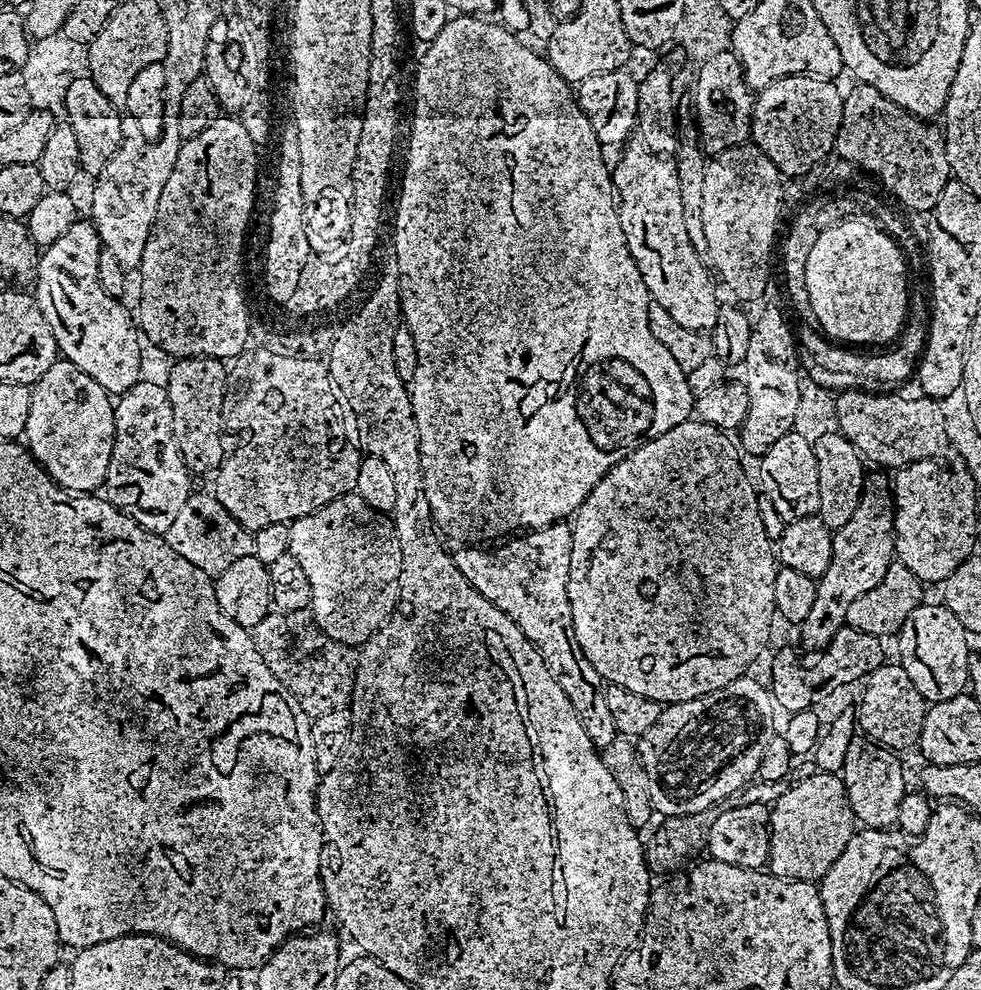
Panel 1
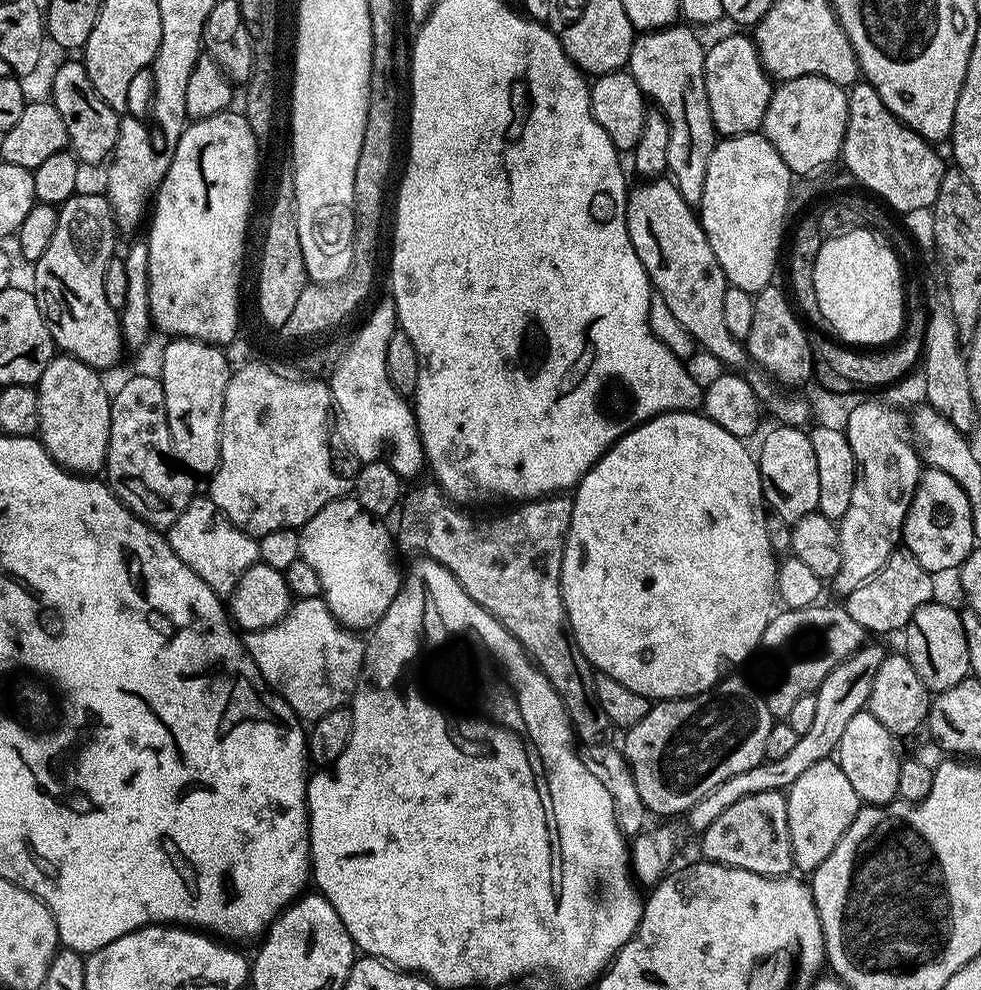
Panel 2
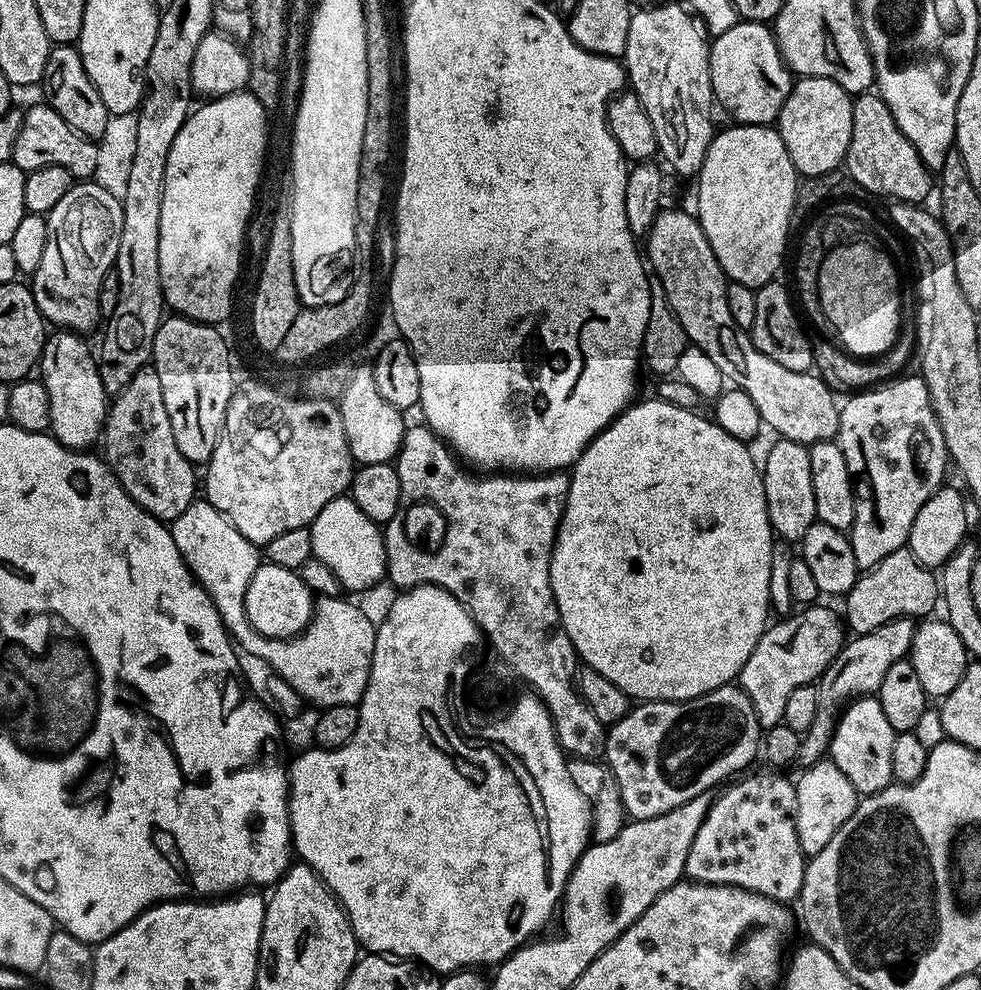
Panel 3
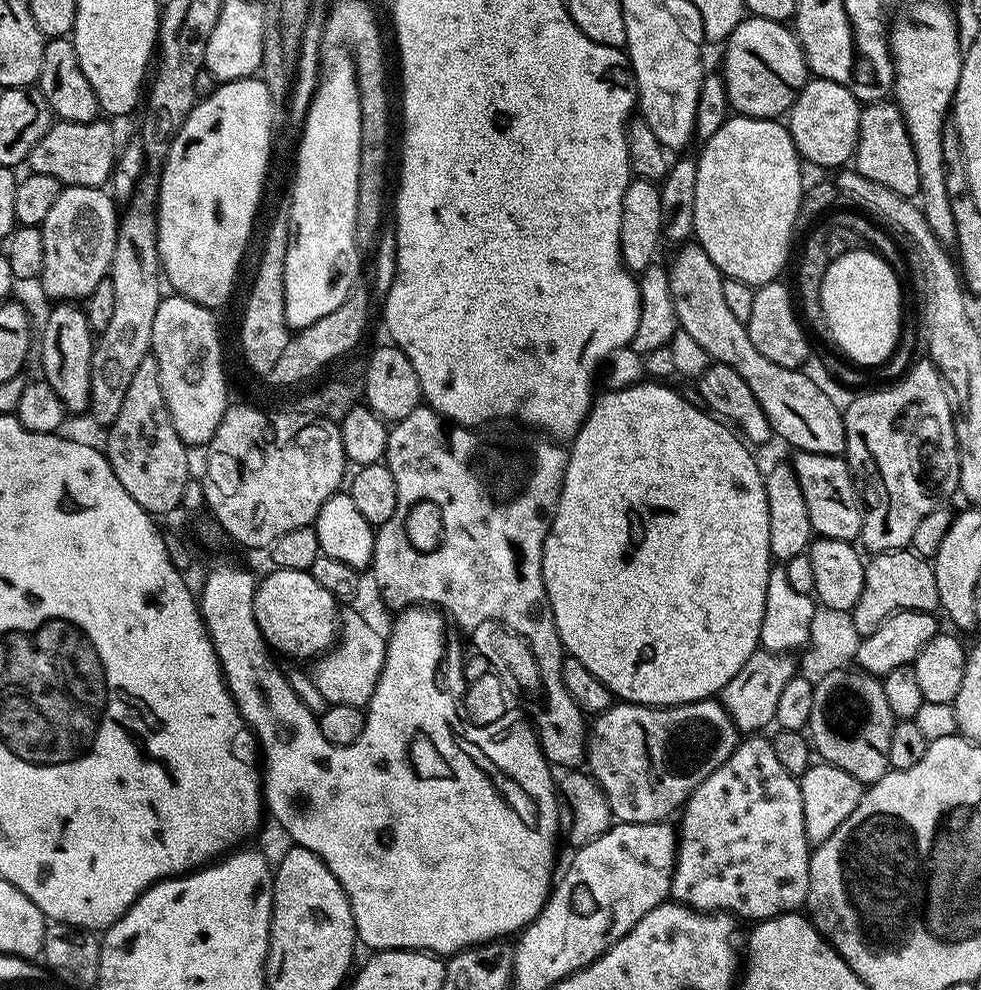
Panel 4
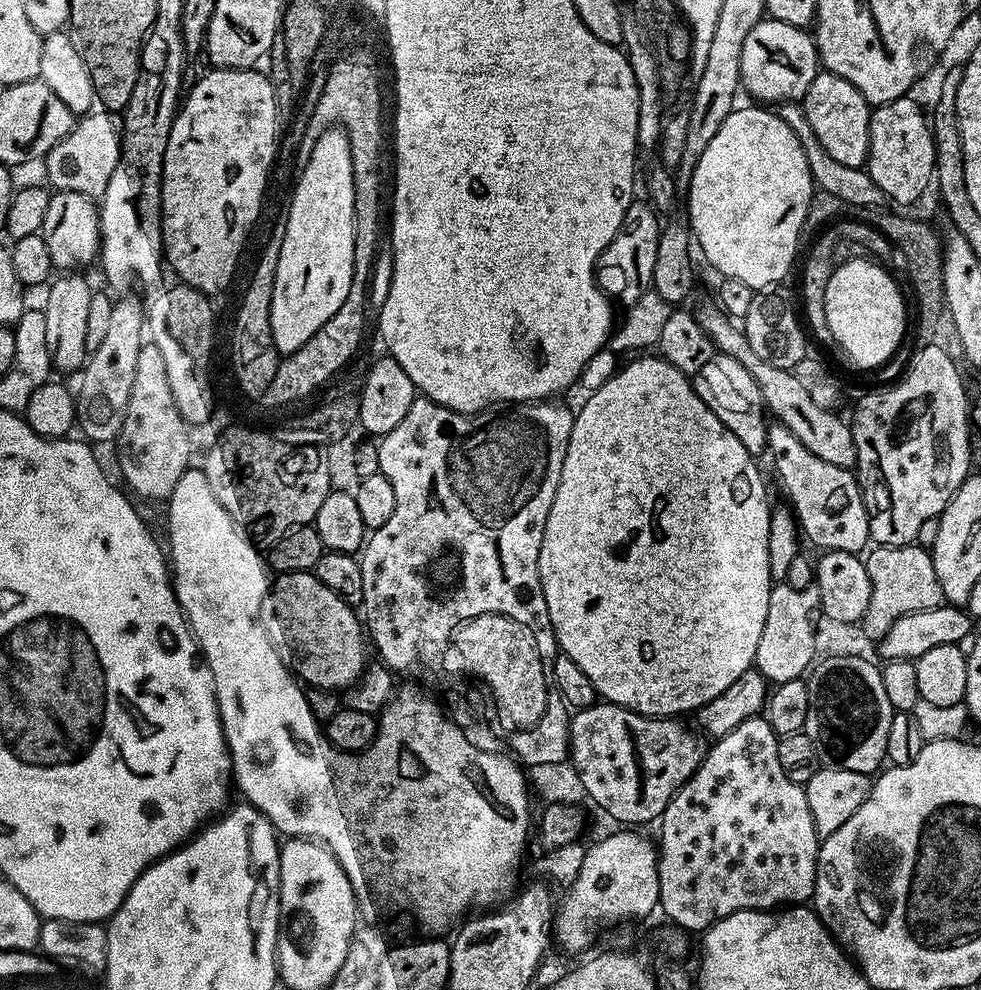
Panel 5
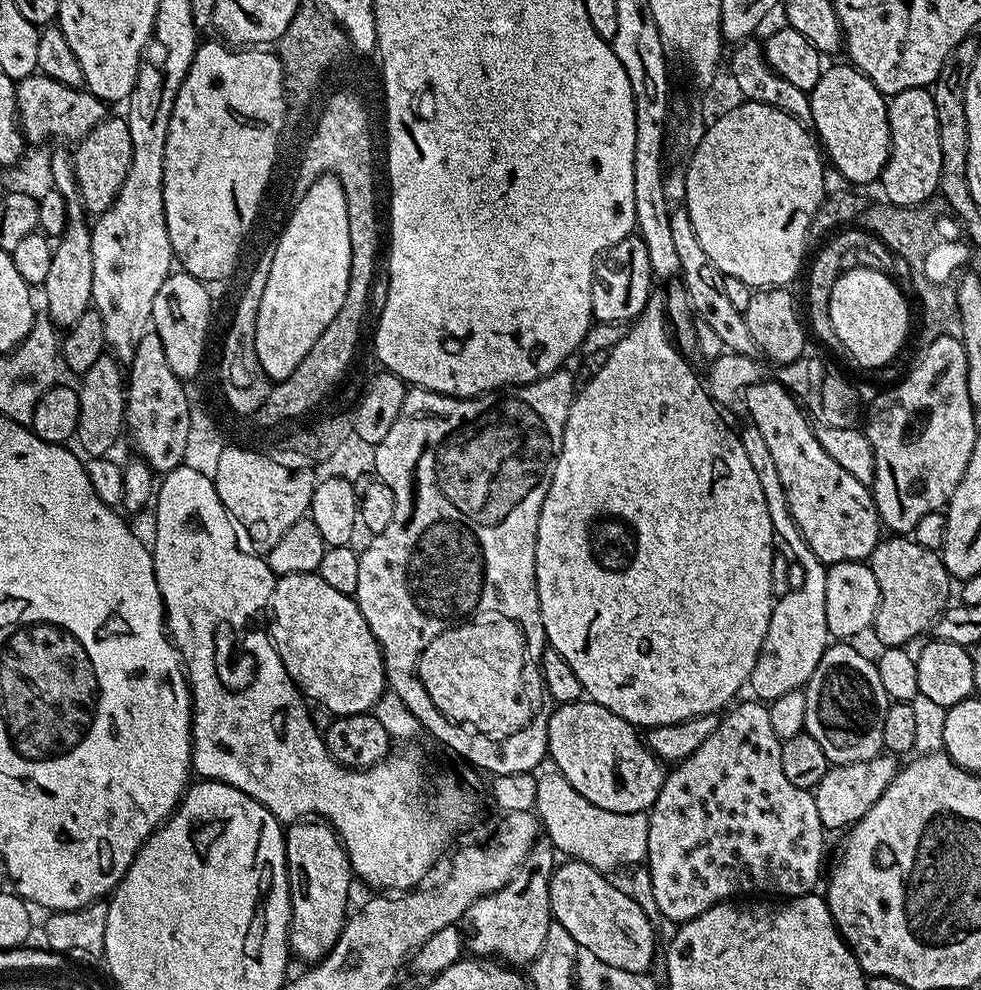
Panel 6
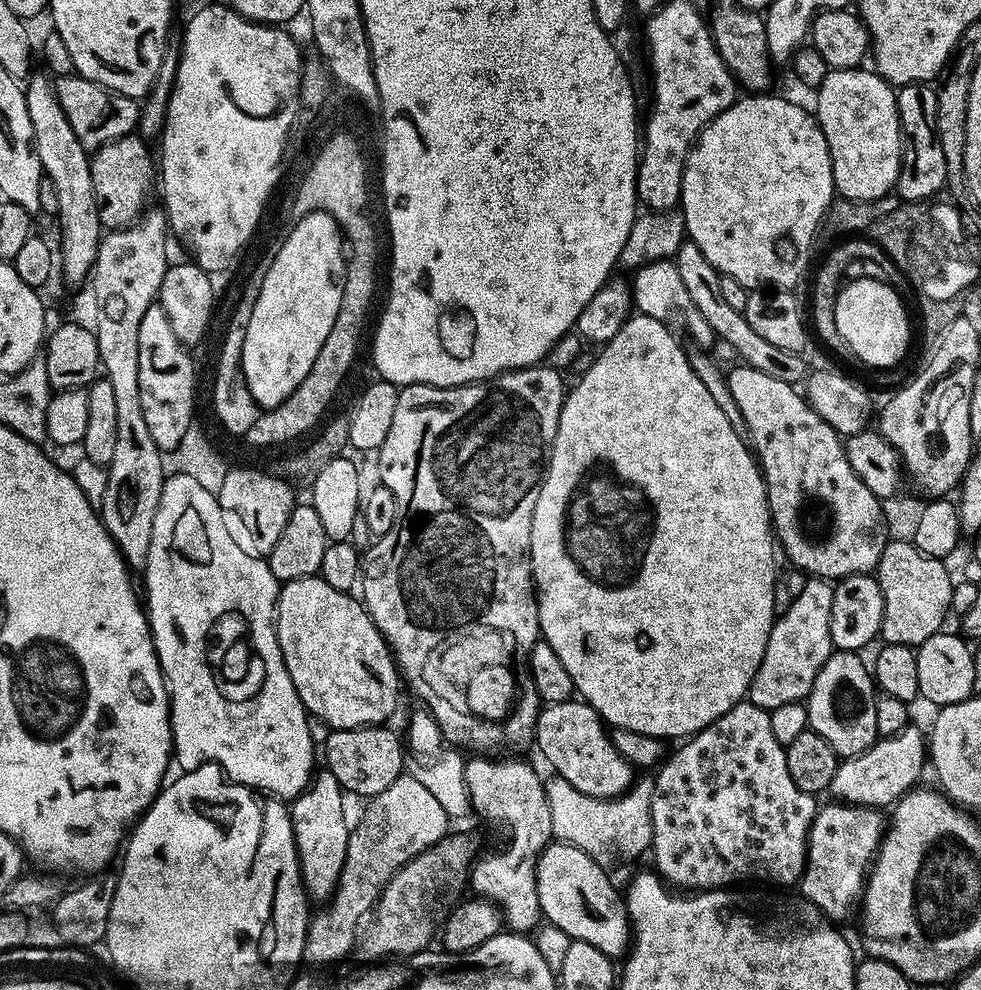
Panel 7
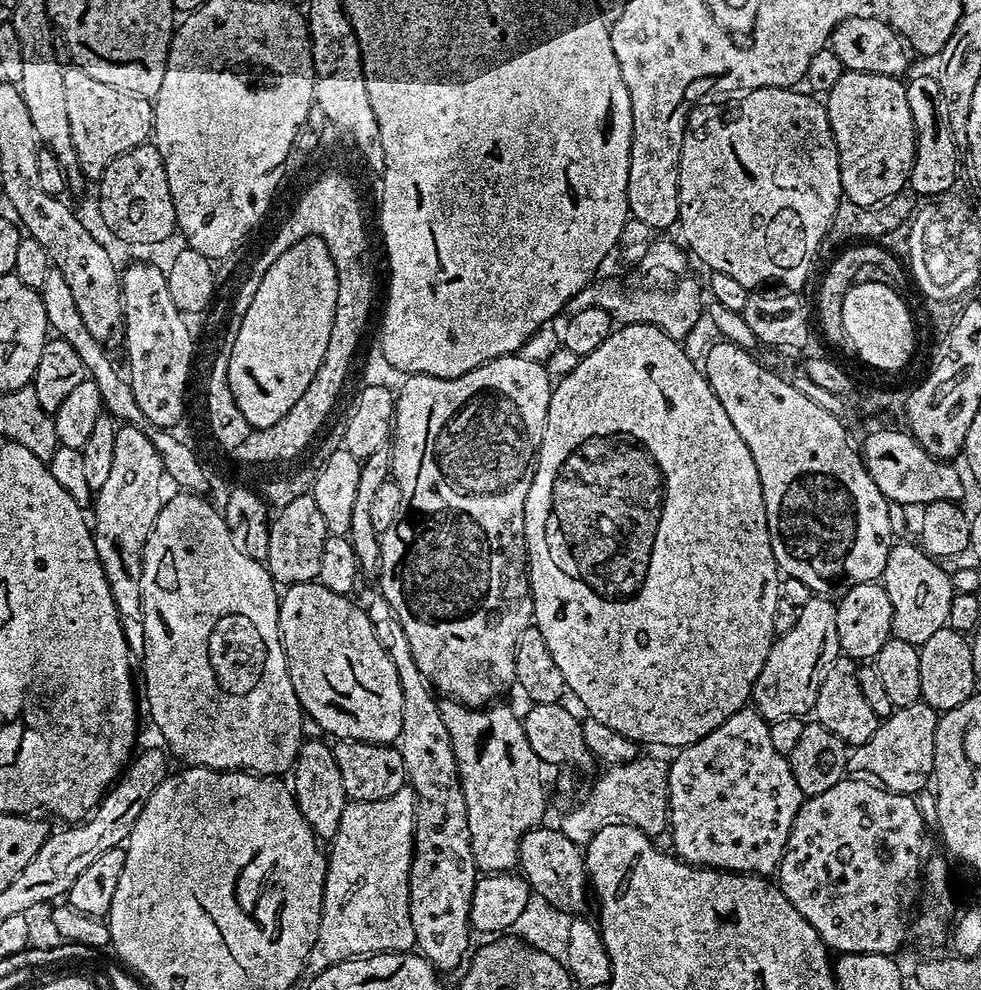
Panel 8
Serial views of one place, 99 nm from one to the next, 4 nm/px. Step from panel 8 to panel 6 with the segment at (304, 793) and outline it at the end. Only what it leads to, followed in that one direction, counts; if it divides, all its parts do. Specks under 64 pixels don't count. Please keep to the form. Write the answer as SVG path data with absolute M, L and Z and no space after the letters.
M327 822L289 823L284 834L284 853L288 863L288 893L292 895L288 943L295 955L297 952L307 962L319 962L340 940L354 873L340 837Z

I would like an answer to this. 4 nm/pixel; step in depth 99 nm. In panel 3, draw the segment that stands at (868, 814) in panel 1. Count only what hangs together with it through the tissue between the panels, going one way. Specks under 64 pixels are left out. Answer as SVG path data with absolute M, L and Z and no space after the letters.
M875 695L862 696L858 700L851 701L841 711L836 729L832 732L827 755L832 763L838 766L838 770L842 770L846 778L850 778L857 793L872 796L893 783L890 761L894 755L896 734L890 726L890 721L886 719L886 714L882 714L879 699Z

